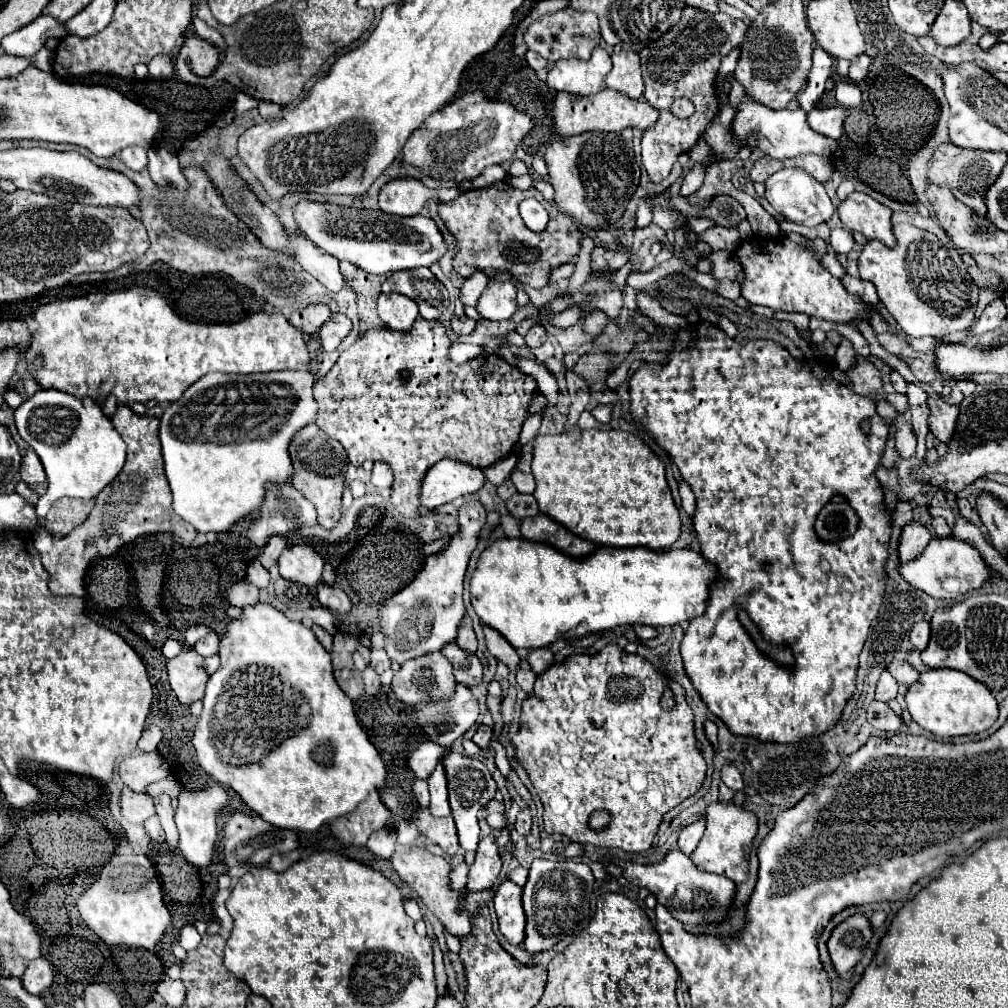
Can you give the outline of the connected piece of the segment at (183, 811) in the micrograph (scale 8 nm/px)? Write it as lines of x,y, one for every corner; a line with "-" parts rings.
220,785
201,791
180,789
179,806
175,810
175,824
179,830
179,850
183,858
195,868
207,868
213,858
213,848
217,840
217,812
221,804
227,804
227,792

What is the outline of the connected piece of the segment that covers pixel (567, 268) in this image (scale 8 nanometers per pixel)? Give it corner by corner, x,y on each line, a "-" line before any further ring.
569,262
551,271
549,284
561,285
561,291
564,292
568,286
569,278
575,270
575,264

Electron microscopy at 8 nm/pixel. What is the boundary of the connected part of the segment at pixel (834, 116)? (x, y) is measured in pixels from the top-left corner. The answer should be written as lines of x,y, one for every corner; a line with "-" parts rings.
813,108
809,114
809,126
823,134
823,136
829,136
833,140
837,140
841,134
843,134
843,122
847,118
847,112
845,108

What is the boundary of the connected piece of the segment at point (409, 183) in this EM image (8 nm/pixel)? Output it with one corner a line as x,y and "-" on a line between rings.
399,178
385,184
379,192
379,210
397,216
417,216
425,210
429,198
449,202
459,197
463,191
457,188
429,189
415,178

